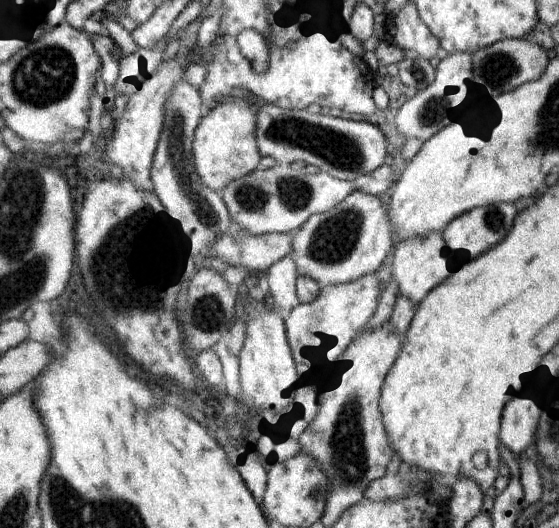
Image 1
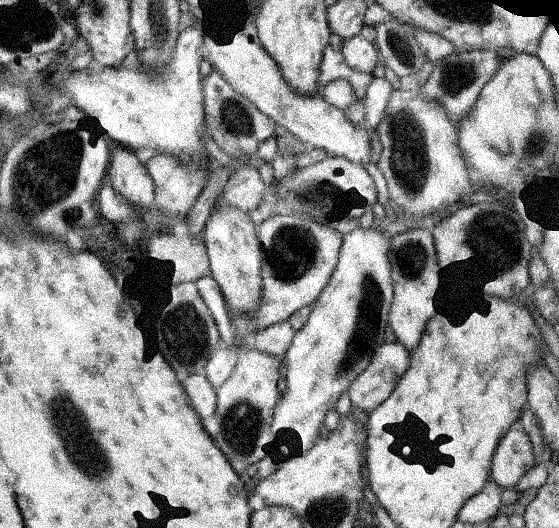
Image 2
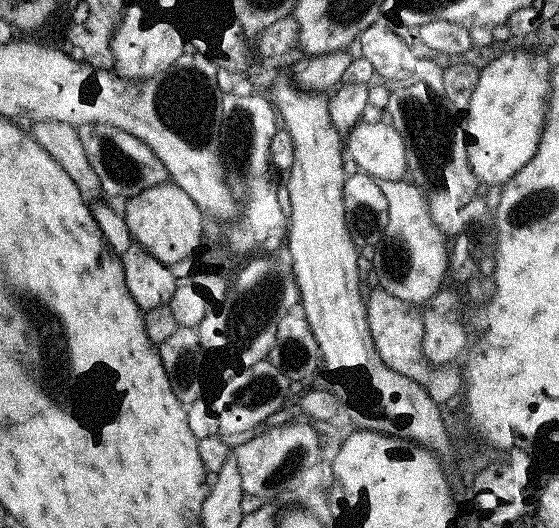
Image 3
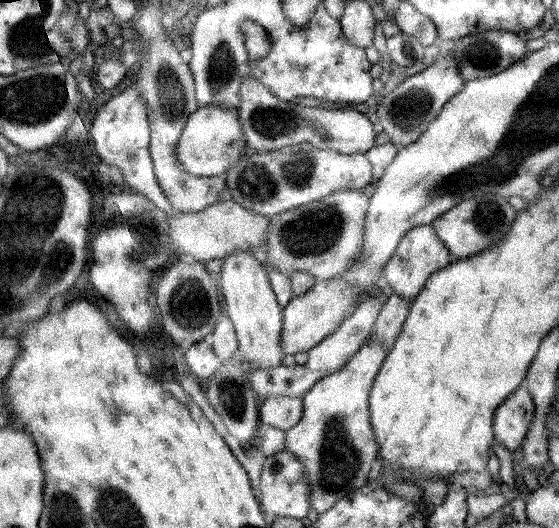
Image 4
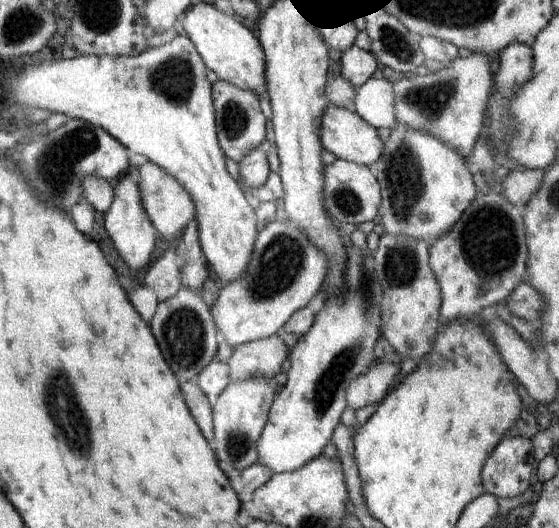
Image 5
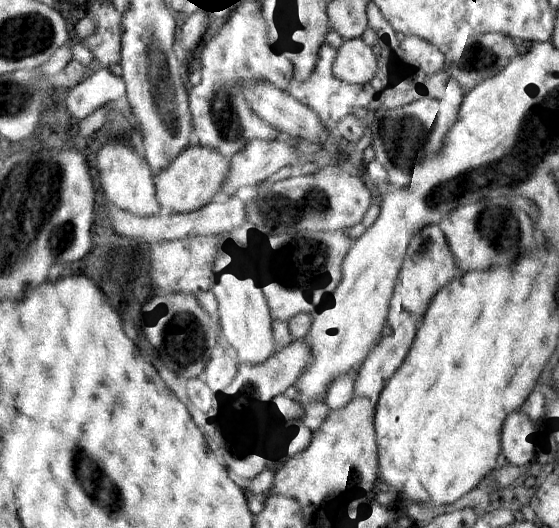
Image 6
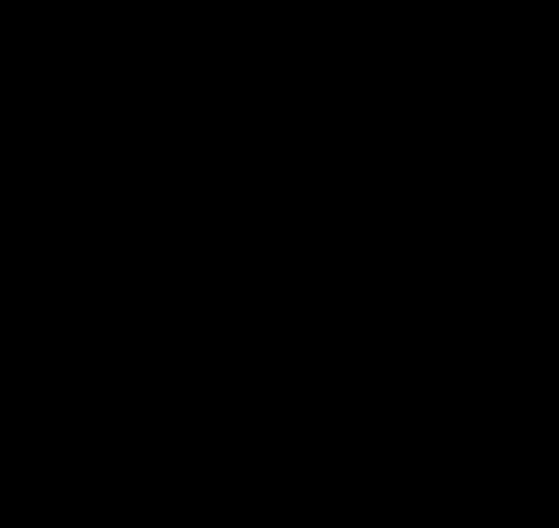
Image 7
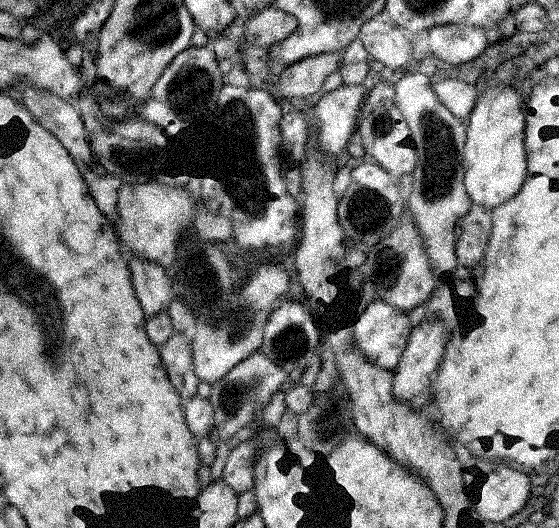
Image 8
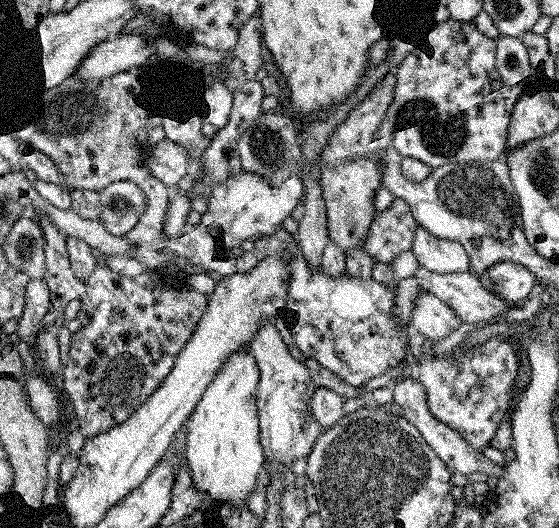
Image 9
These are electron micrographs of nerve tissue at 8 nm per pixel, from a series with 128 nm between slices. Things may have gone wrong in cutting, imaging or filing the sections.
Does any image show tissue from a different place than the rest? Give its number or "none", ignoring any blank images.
9

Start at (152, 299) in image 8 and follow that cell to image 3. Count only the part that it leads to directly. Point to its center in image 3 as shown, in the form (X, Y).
(153, 286)

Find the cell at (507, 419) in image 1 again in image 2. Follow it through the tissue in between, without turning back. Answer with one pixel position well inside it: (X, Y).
(514, 459)

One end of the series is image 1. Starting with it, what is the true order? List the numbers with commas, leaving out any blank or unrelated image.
1, 4, 6, 2, 5, 3, 8

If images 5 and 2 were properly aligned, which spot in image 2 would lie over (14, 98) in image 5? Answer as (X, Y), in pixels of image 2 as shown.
(14, 98)

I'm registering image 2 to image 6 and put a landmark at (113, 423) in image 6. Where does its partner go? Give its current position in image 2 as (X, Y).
(117, 411)

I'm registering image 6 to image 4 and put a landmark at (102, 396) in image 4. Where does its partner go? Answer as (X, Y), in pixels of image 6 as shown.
(93, 393)

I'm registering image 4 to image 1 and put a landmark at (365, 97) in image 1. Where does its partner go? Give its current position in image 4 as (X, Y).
(360, 82)

